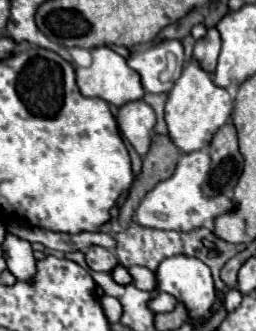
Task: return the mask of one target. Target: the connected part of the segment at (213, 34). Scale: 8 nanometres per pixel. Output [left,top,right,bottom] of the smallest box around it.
[194,28,222,72]

